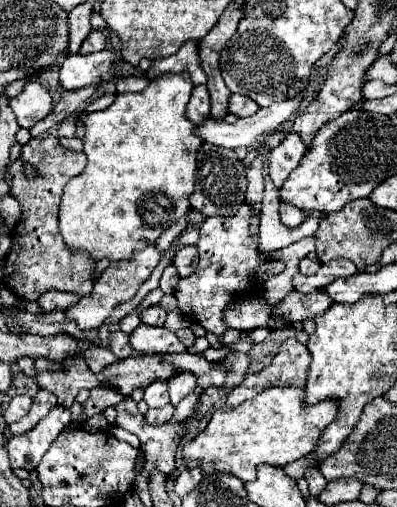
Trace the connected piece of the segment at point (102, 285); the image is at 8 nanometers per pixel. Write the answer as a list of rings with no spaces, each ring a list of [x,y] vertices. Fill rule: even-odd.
[[[149,244],[149,246],[143,248],[141,252],[133,254],[133,258],[129,258],[129,260],[125,260],[125,262],[113,262],[113,264],[109,264],[109,268],[107,268],[107,270],[99,276],[99,280],[95,282],[93,292],[87,294],[87,296],[83,296],[81,302],[77,302],[77,306],[71,306],[71,308],[67,310],[69,318],[73,318],[73,320],[79,324],[81,330],[99,328],[99,326],[105,322],[105,318],[115,310],[117,304],[127,302],[127,300],[131,300],[131,298],[137,294],[139,286],[151,276],[151,272],[153,272],[155,266],[159,264],[161,256],[163,256],[163,252],[159,252],[155,244]]]

